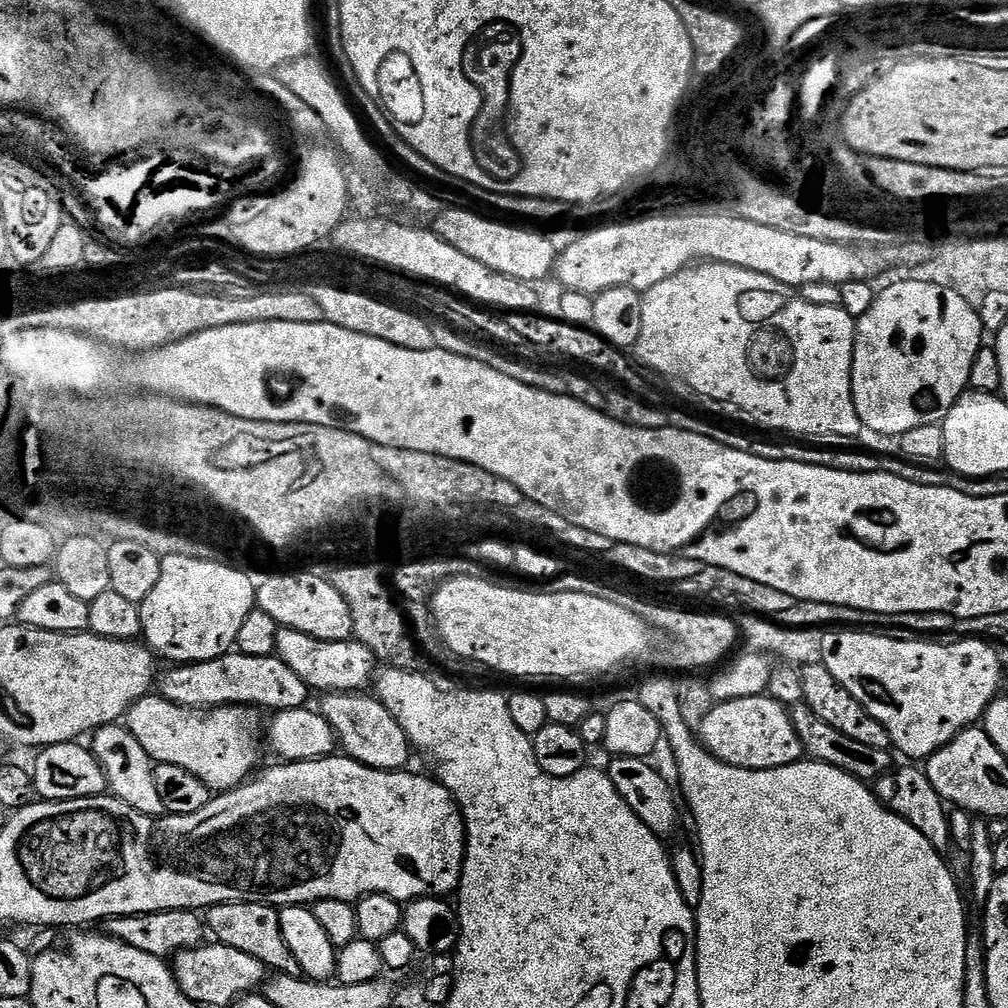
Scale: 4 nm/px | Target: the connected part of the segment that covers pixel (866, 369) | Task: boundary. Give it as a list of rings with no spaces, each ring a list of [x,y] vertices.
[[[897,280],[897,284],[882,289],[876,301],[858,316],[852,359],[852,393],[861,425],[867,431],[869,428],[892,438],[918,430],[918,426],[943,424],[954,402],[969,387],[970,366],[974,366],[974,358],[982,347],[980,339],[986,336],[980,313],[965,293],[934,282]]]

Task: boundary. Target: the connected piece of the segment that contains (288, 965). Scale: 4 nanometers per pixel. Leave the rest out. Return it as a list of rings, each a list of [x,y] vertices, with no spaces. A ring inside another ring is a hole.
[[[258,902],[216,904],[203,913],[202,919],[215,943],[234,946],[234,950],[242,950],[242,954],[258,958],[258,962],[262,962],[265,969],[273,973],[284,972],[287,976],[301,975],[294,954],[290,954],[290,946],[286,946],[286,938],[282,938],[279,907]]]

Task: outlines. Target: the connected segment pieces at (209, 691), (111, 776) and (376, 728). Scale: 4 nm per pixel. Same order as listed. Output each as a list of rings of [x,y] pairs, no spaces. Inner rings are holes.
[[[235,650],[213,660],[207,660],[201,664],[181,664],[169,667],[169,672],[159,677],[158,692],[164,699],[182,706],[183,708],[222,708],[226,704],[242,704],[250,708],[267,710],[272,708],[273,713],[303,708],[309,703],[310,690],[290,666],[281,660],[279,656],[267,656],[266,658],[250,658],[250,654],[242,654]]]
[[[120,722],[98,728],[91,733],[90,747],[96,760],[104,767],[111,795],[126,802],[126,806],[138,810],[138,814],[155,817],[165,815],[162,797],[154,786],[154,761],[146,754],[146,750],[142,750],[142,742],[134,738],[129,728]]]
[[[333,692],[323,697],[322,711],[336,731],[339,747],[352,759],[371,768],[394,772],[405,767],[410,753],[408,736],[386,710],[386,706],[372,694]]]

